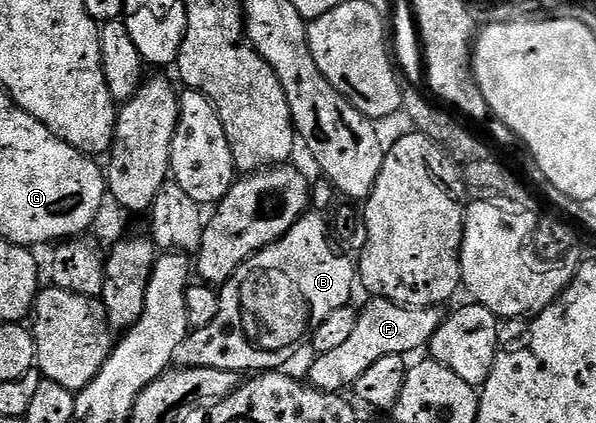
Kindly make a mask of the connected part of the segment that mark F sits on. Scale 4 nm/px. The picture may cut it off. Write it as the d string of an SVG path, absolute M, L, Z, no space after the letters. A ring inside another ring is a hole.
M378 298L368 299L368 304L361 308L357 318L357 326L353 326L353 334L341 346L328 352L320 352L311 364L309 383L312 388L320 388L323 392L342 393L343 388L350 389L377 362L377 358L390 356L406 357L407 352L415 352L418 348L426 349L435 332L445 317L442 307L407 308L404 304L395 304L391 300Z

